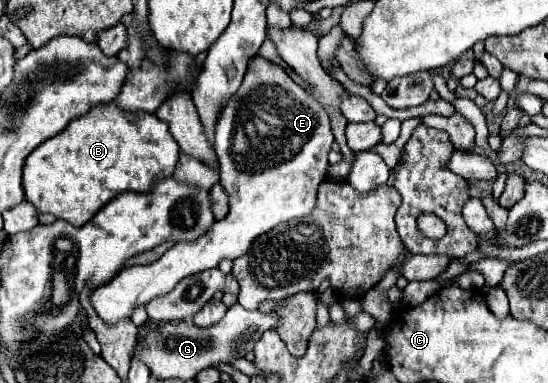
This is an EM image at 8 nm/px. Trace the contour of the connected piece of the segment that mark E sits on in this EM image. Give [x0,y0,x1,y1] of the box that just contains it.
[92,57,334,325]

